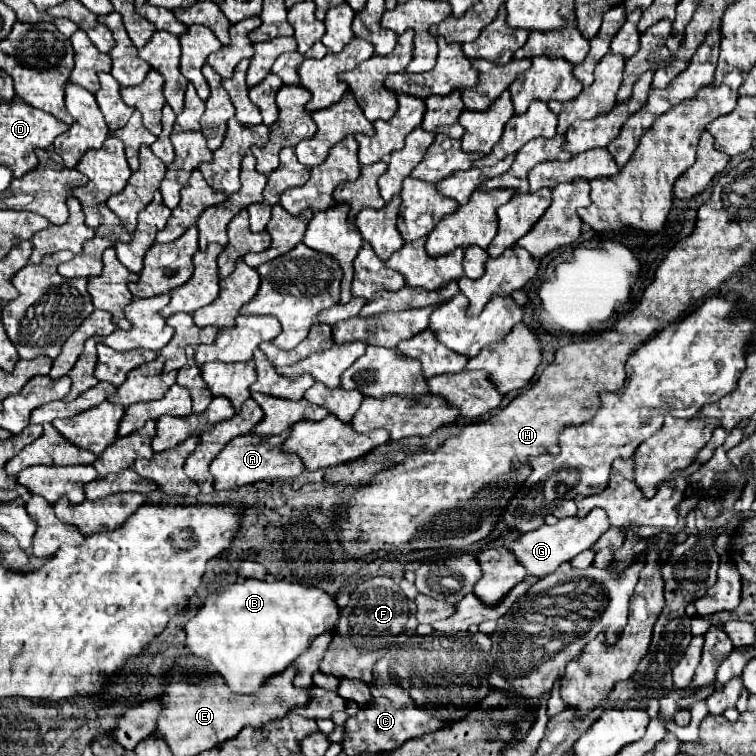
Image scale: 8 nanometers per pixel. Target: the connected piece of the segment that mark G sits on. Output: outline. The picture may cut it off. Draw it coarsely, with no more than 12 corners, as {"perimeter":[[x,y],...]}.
{"perimeter":[[606,511],[524,533],[510,551],[540,577],[608,531]]}

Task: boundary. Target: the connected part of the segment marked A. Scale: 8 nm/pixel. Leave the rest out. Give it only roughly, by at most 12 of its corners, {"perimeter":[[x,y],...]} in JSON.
{"perimeter":[[242,435],[210,463],[214,489],[300,475],[288,437]]}

